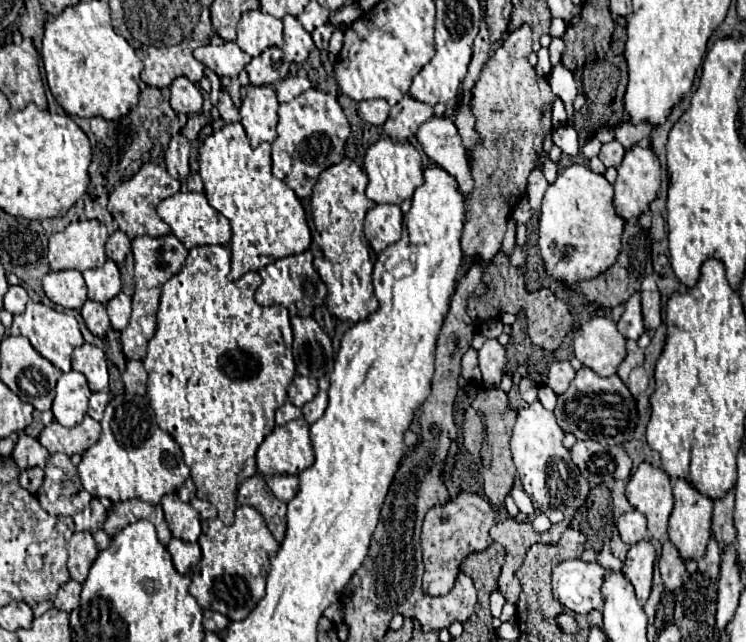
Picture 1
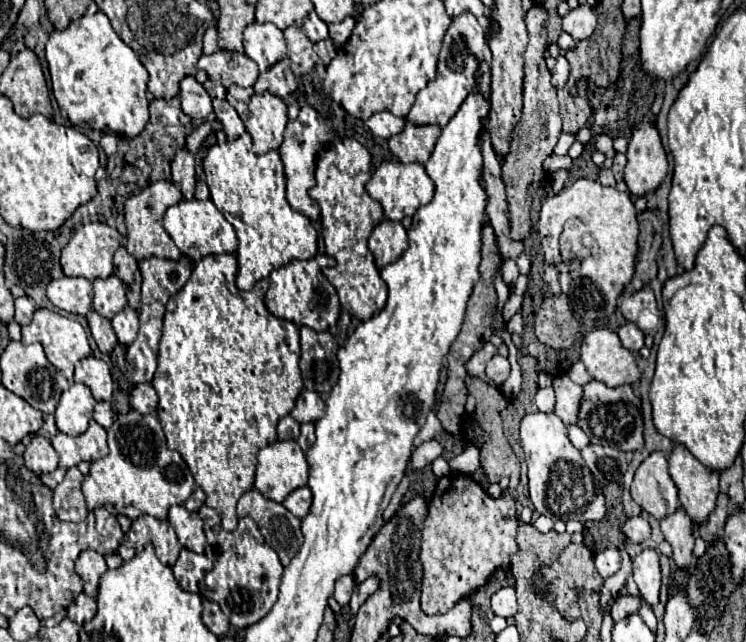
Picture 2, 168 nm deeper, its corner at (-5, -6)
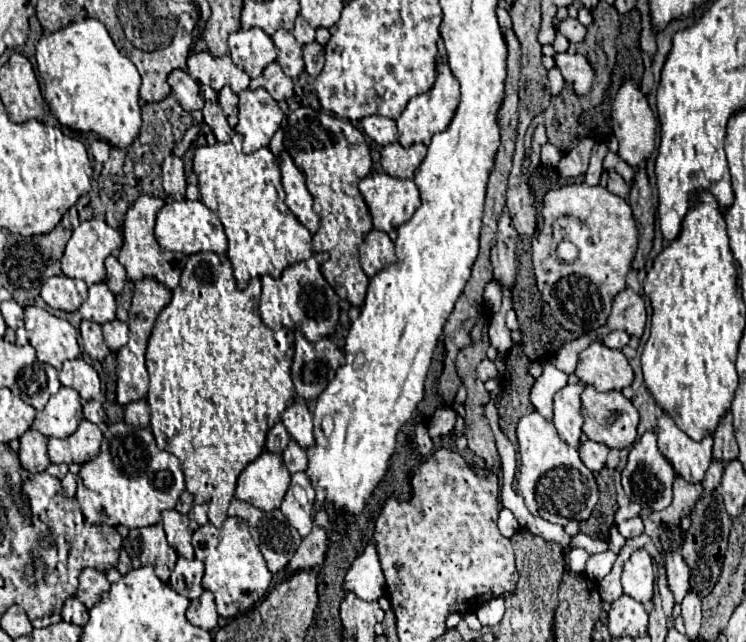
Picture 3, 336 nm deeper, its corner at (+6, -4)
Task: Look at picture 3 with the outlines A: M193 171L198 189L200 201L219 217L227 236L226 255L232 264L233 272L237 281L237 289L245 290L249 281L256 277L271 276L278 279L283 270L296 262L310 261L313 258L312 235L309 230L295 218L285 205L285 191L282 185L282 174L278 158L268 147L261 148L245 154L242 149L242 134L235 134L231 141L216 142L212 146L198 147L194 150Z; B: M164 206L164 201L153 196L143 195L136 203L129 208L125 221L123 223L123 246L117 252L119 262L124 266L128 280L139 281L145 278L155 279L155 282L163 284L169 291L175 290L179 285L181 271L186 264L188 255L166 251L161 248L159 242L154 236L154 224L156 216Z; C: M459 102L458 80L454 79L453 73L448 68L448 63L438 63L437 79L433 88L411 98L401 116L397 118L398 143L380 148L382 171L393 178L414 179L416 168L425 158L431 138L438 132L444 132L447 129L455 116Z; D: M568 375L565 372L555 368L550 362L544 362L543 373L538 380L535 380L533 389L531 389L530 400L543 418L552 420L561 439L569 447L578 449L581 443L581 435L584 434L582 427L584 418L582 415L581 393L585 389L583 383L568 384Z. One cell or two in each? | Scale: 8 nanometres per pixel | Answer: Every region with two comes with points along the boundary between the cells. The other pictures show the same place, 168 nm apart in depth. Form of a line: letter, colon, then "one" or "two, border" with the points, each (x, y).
A: one
B: one
C: two, border (397, 143), (408, 147), (413, 143), (420, 142), (426, 147)
D: two, border (567, 384), (561, 387), (553, 396), (552, 421)

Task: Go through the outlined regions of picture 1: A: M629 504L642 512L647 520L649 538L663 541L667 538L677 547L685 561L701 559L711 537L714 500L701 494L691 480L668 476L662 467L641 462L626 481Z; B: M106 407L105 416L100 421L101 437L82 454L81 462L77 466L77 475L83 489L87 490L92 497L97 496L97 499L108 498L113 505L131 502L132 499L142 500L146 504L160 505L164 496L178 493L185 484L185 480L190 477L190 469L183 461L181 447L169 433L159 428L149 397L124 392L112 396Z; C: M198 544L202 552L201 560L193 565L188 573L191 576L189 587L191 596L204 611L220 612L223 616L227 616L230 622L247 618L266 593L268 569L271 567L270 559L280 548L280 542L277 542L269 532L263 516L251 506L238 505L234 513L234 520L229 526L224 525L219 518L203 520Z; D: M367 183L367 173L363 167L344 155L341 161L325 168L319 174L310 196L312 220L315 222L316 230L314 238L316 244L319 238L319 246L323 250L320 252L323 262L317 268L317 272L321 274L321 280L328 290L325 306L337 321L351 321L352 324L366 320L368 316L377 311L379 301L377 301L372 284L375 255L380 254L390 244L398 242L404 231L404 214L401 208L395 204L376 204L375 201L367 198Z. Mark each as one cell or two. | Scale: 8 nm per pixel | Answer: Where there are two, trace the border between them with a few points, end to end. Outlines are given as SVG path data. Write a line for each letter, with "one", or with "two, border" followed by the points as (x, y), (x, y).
A: two, border (670, 477), (673, 507), (667, 522), (667, 537)
B: one
C: one
D: two, border (376, 204), (366, 212), (362, 223), (363, 233), (375, 254)

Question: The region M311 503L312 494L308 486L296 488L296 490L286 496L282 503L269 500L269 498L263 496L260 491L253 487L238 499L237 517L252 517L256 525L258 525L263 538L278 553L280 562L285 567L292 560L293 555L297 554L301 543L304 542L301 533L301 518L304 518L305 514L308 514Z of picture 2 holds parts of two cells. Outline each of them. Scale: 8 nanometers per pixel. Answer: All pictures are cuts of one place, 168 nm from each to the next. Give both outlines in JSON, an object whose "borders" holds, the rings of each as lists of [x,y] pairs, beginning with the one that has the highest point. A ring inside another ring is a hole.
{"borders":[[[[308,486],[296,488],[286,496],[285,500],[281,503],[289,512],[297,516],[297,518],[304,518],[308,514],[309,507],[312,503],[312,494]]],[[[254,487],[238,499],[237,517],[243,516],[252,517],[267,544],[278,553],[282,565],[288,565],[304,542],[301,518],[294,516],[281,503],[269,500]]]]}

